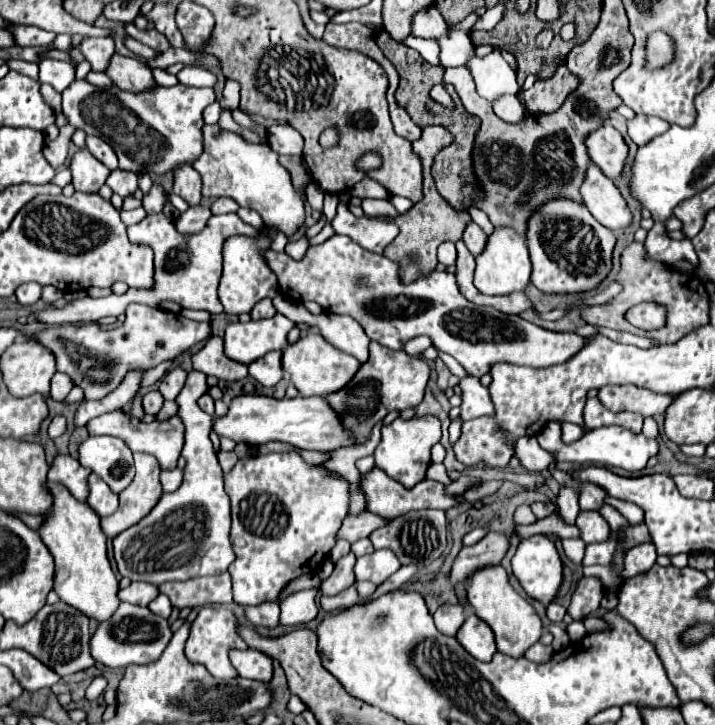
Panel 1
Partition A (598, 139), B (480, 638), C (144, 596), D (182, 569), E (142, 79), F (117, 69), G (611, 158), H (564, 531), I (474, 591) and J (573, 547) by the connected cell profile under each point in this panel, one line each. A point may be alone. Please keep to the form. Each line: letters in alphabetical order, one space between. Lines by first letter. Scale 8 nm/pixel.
A G
B
C
D
E F
H
I
J

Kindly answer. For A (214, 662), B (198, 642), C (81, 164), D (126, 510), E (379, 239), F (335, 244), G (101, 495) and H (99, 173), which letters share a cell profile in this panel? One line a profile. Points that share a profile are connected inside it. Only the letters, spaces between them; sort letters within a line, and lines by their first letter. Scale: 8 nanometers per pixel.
A B
C H
D
E
F
G

